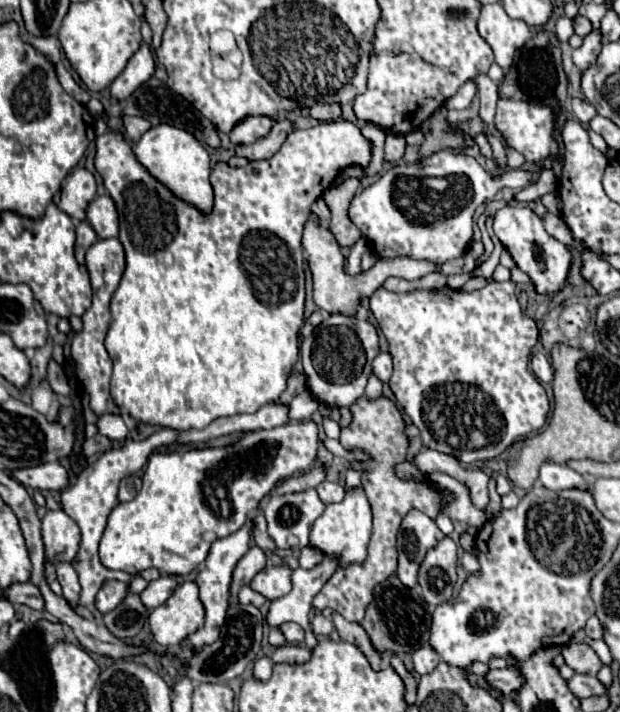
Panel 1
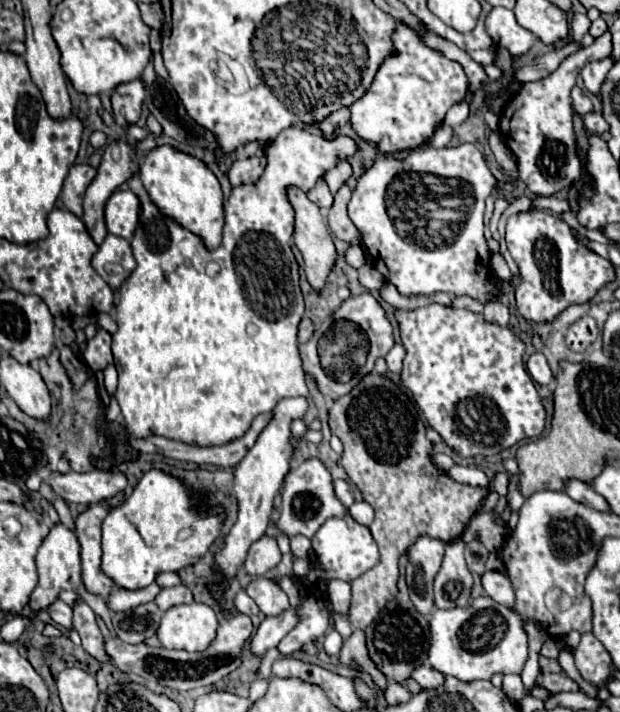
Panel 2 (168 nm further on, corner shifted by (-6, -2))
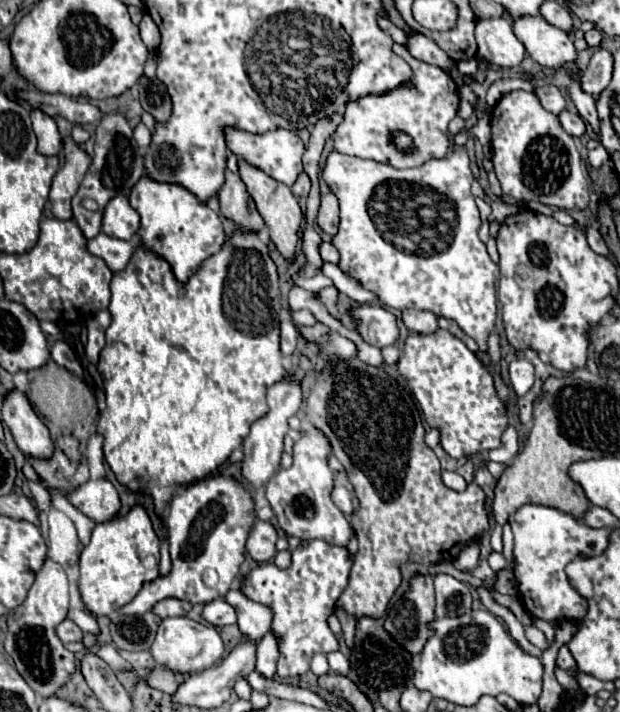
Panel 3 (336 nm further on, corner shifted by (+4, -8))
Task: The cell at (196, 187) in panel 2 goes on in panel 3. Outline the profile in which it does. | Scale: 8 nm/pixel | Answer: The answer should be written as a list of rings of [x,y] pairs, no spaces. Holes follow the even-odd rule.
[[[144,174],[130,192],[130,204],[140,214],[140,240],[170,262],[180,282],[186,282],[206,258],[216,254],[226,238],[218,214],[180,184],[162,184]]]

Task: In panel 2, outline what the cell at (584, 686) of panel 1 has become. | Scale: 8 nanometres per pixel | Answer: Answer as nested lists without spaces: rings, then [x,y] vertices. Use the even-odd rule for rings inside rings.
[[[544,672],[544,674],[540,674],[538,676],[538,682],[544,686],[544,688],[548,688],[550,692],[576,692],[578,690],[578,684],[572,680],[572,678],[568,678],[568,676],[564,676],[564,674],[550,674],[550,672]]]

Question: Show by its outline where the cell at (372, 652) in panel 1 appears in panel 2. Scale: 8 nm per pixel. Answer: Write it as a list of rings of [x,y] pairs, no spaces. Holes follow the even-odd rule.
[[[354,630],[352,636],[348,640],[344,640],[344,646],[342,646],[342,652],[340,652],[340,664],[344,664],[344,666],[354,664],[360,672],[370,674],[374,684],[380,690],[386,690],[384,674],[380,674],[380,670],[376,670],[376,666],[372,666],[372,660],[368,658],[364,630]]]

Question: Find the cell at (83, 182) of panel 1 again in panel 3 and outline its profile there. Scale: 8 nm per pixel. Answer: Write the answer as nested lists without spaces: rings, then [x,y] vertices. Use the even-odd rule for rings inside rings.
[[[66,138],[62,148],[64,148],[64,164],[52,180],[50,204],[52,204],[52,214],[56,218],[70,220],[72,218],[70,200],[76,194],[76,190],[90,166],[90,156],[86,152],[82,152],[72,142],[72,138]]]

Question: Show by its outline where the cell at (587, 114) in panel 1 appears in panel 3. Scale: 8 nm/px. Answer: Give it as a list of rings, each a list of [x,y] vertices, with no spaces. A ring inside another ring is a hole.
[[[538,86],[534,90],[542,102],[542,106],[552,112],[552,114],[560,114],[566,108],[566,100],[562,96],[562,92],[556,86]]]

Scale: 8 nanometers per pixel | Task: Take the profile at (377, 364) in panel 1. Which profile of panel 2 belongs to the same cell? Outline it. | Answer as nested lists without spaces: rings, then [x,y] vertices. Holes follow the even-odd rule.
[[[394,344],[394,348],[386,354],[386,362],[388,362],[388,370],[390,372],[400,372],[402,370],[402,360],[404,360],[404,346],[402,344]]]

